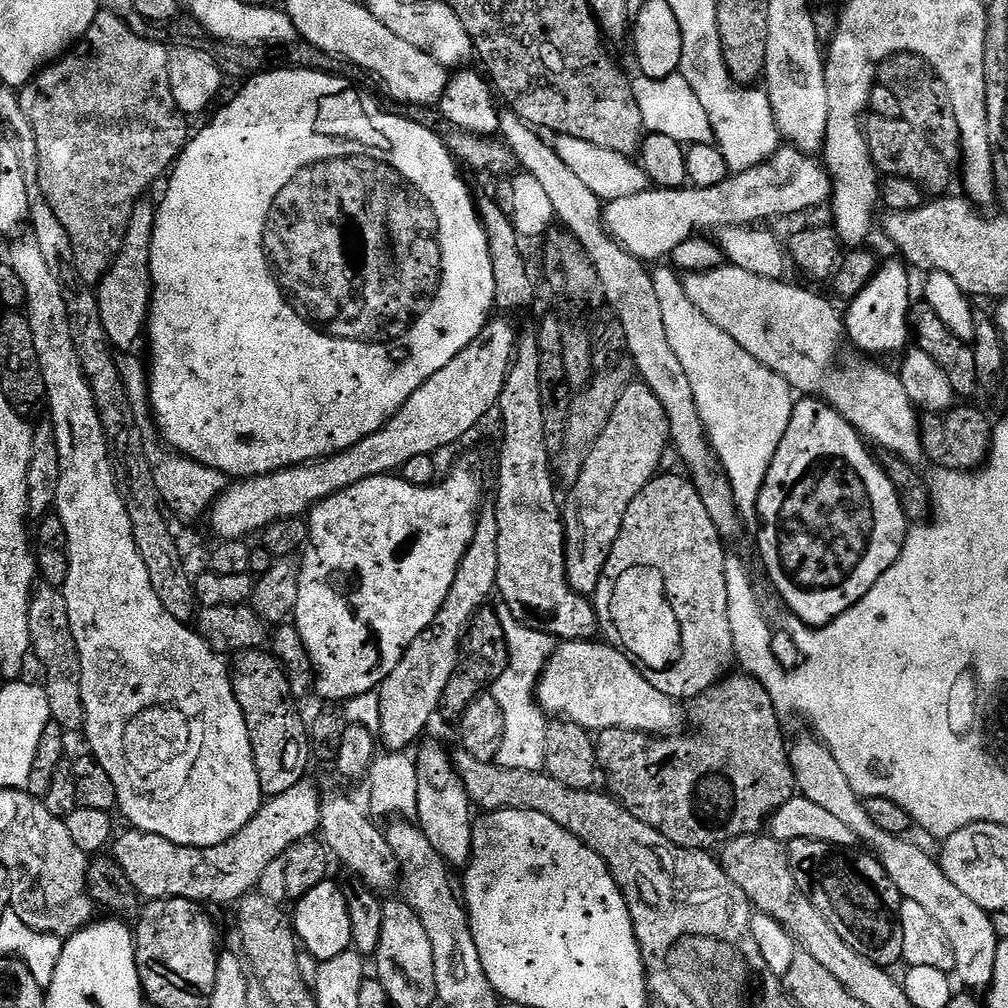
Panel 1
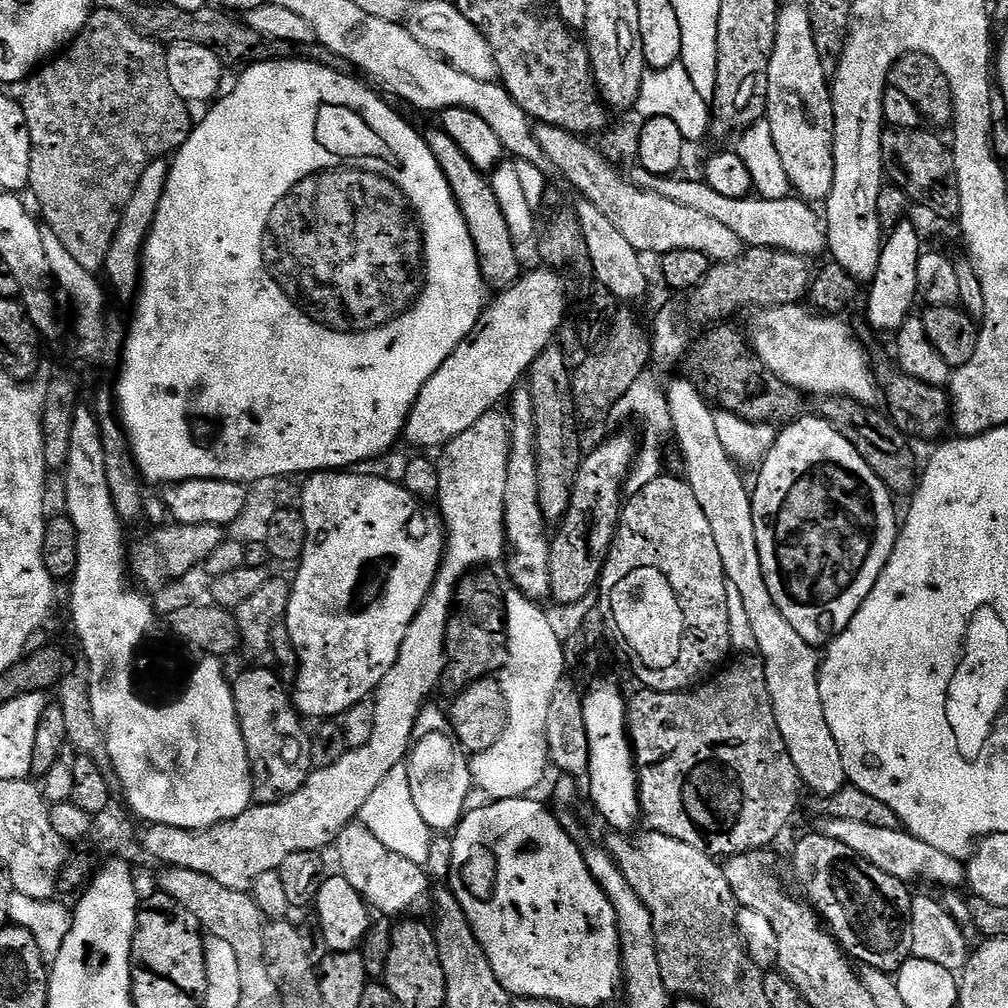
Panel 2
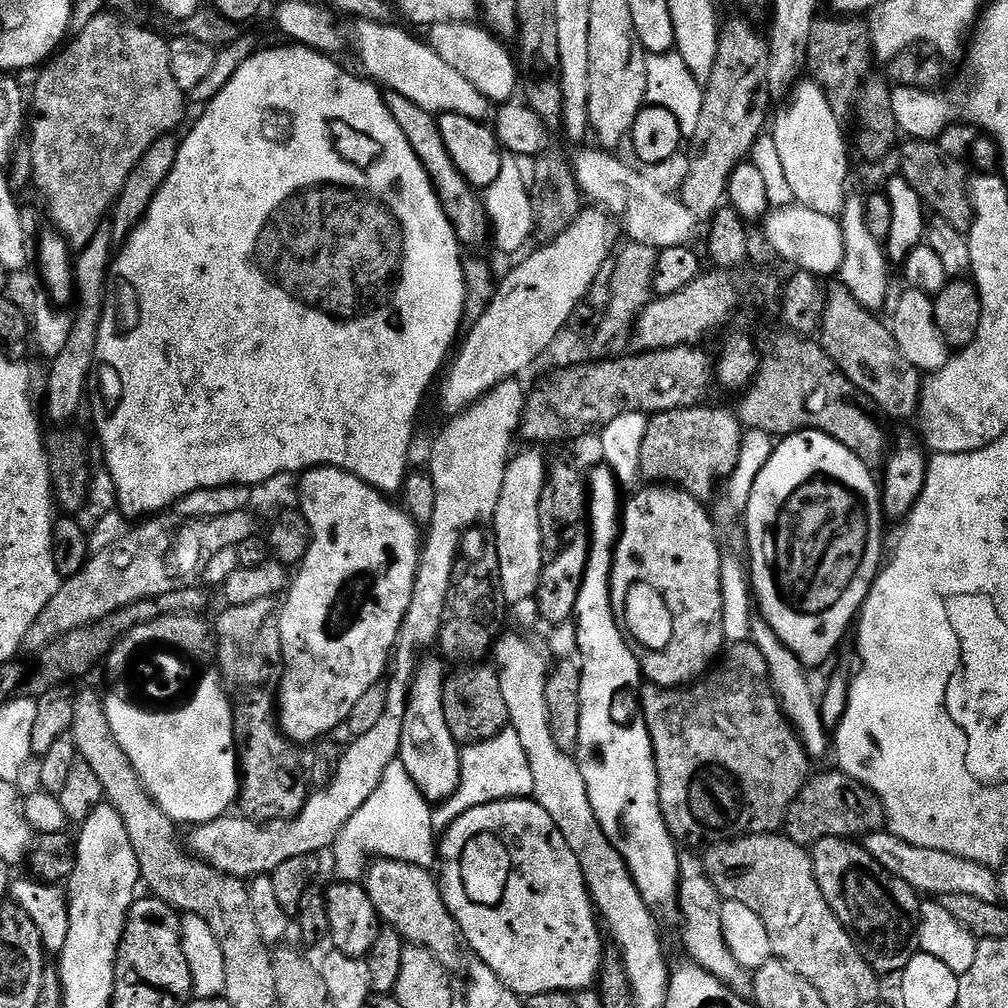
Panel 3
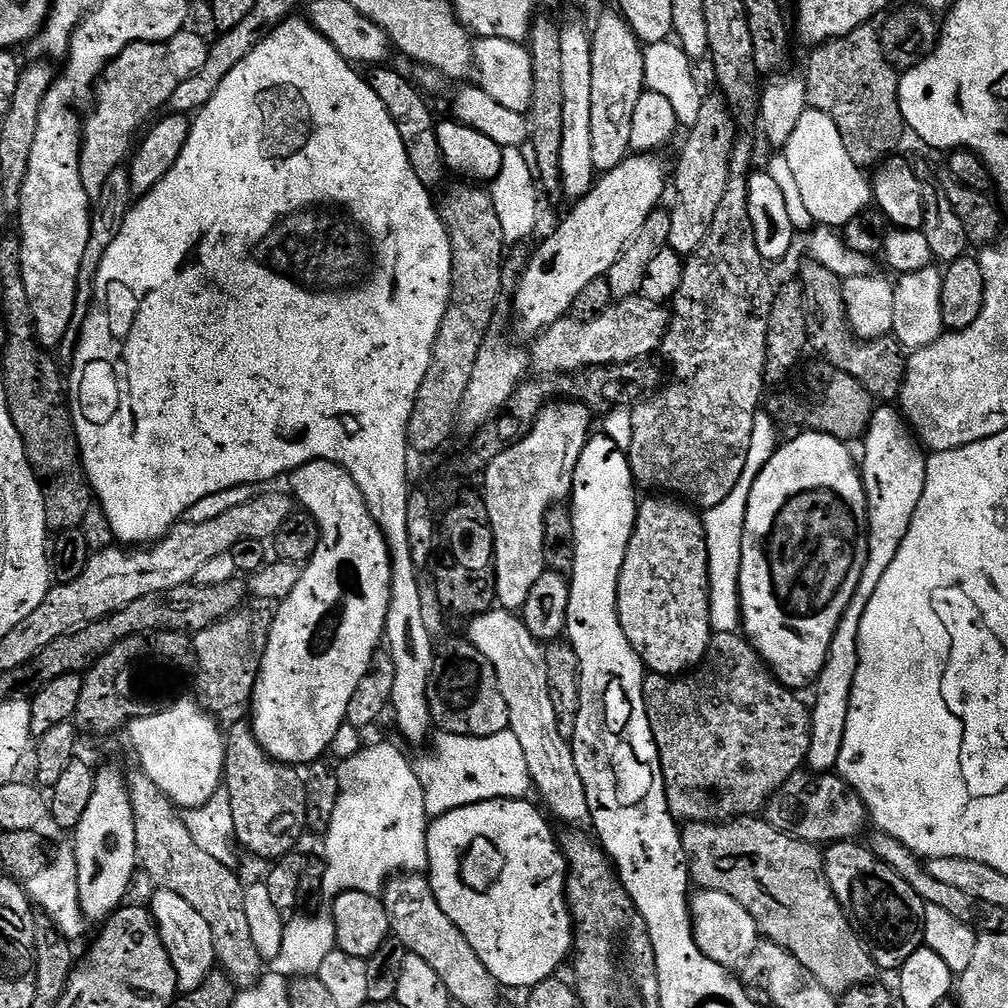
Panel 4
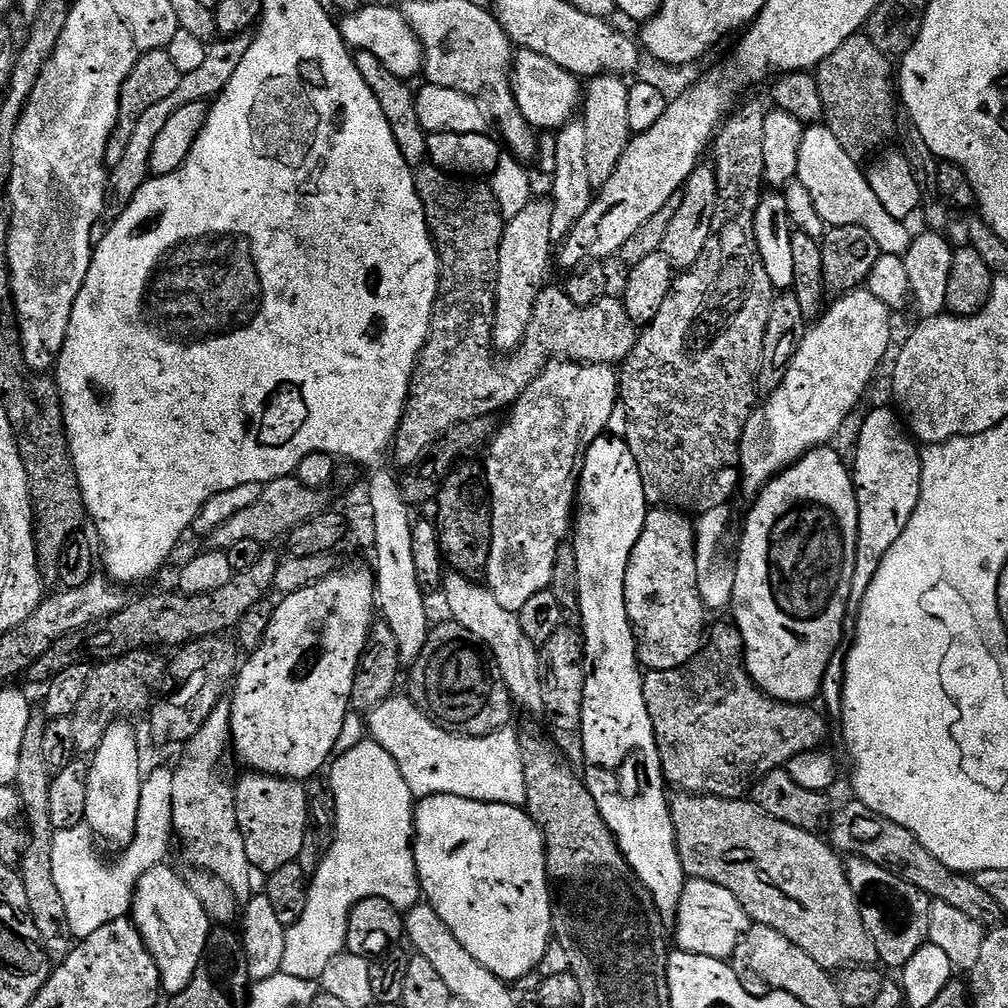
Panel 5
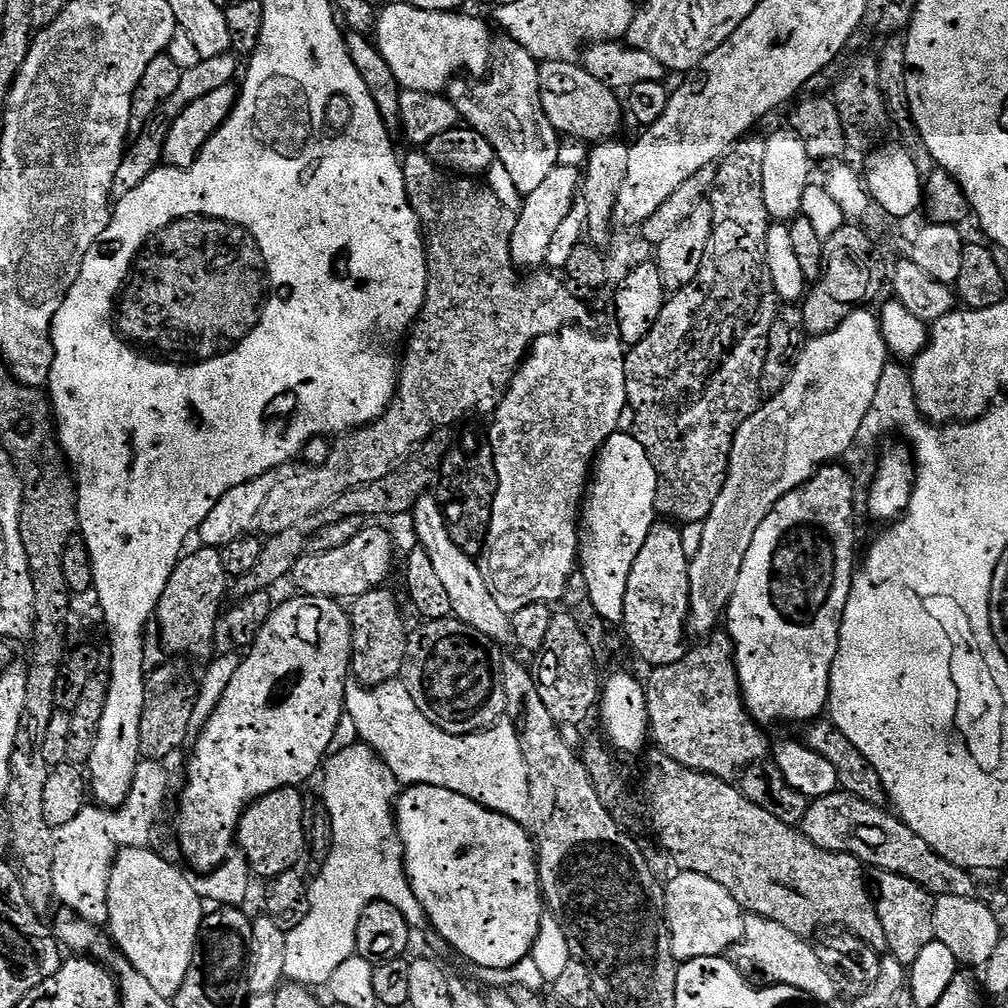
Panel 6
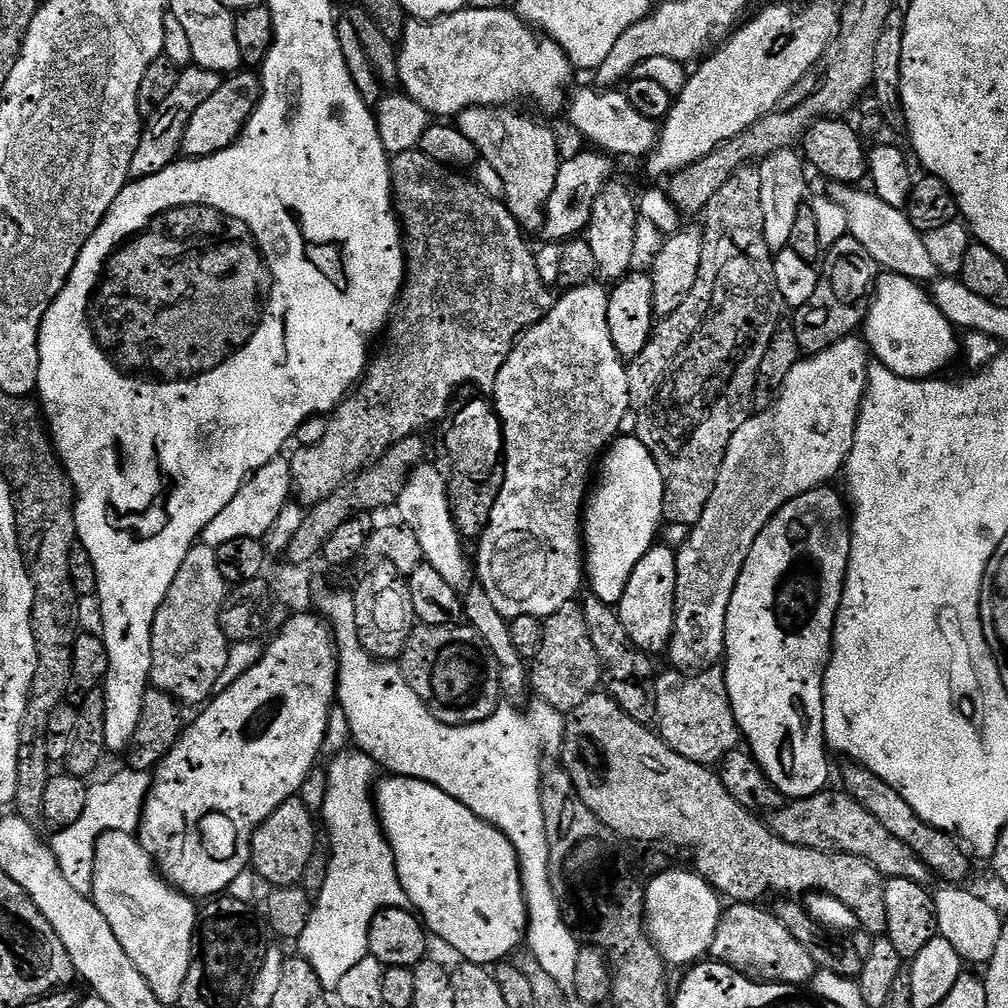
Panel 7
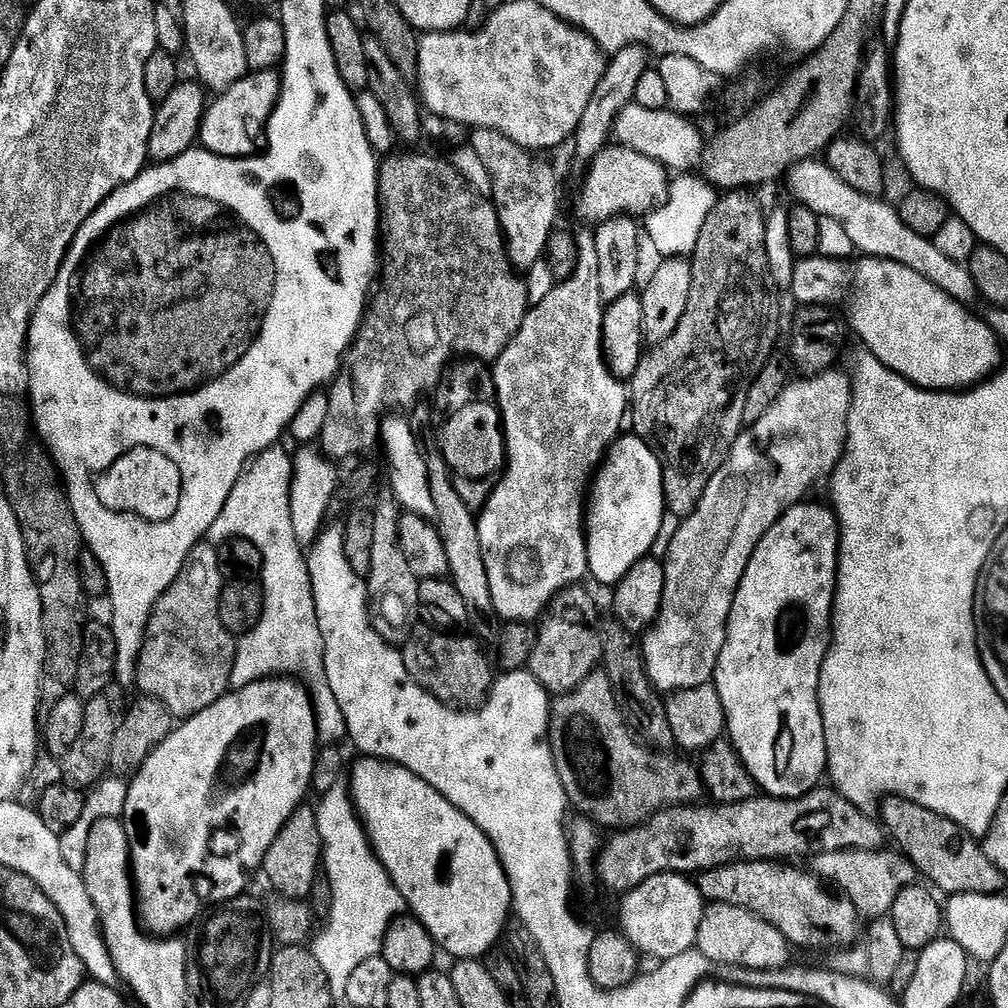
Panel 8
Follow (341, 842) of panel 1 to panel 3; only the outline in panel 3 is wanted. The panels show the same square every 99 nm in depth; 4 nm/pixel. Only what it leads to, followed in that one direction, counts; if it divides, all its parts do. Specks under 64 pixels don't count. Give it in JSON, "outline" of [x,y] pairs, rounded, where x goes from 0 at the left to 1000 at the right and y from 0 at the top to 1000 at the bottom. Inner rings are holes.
{"outline":[[[374,852],[366,856],[359,876],[367,887],[367,895],[371,895],[371,903],[384,920],[395,923],[405,937],[418,937],[427,942],[440,960],[451,962],[455,958],[458,941],[456,921],[442,899],[434,870],[426,862],[398,853]]]}

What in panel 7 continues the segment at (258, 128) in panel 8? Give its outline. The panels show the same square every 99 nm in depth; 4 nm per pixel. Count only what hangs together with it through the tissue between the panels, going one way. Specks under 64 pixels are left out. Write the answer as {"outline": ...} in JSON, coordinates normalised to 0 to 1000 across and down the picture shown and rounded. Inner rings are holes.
{"outline":[[[239,69],[219,78],[216,90],[204,97],[204,101],[200,101],[196,109],[192,109],[192,117],[188,117],[188,125],[185,125],[182,154],[187,157],[210,155],[233,143],[258,102],[258,93],[258,76],[253,70]]]}

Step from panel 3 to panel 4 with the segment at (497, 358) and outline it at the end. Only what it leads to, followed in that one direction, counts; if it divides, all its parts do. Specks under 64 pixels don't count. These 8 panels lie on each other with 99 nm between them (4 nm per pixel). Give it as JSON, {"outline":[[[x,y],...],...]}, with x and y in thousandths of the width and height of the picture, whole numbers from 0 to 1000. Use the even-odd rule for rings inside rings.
{"outline":[[[651,153],[624,154],[622,159],[618,159],[613,165],[609,165],[609,169],[598,172],[598,174],[592,178],[591,182],[587,184],[587,187],[582,190],[582,192],[580,192],[576,198],[572,198],[566,203],[567,211],[565,211],[564,214],[562,215],[561,218],[558,219],[557,222],[554,223],[553,226],[541,236],[540,243],[538,243],[537,246],[529,252],[528,259],[525,260],[524,264],[520,268],[520,271],[518,271],[516,274],[516,279],[514,279],[512,282],[512,306],[510,302],[510,313],[511,316],[513,313],[516,318],[514,318],[513,321],[511,318],[511,328],[513,325],[518,332],[525,333],[525,335],[531,335],[535,333],[536,330],[543,327],[543,325],[545,325],[545,323],[547,323],[550,319],[561,316],[561,314],[566,311],[569,300],[573,296],[573,292],[577,292],[578,286],[585,284],[585,280],[602,275],[605,264],[609,264],[609,260],[613,260],[613,256],[616,254],[616,252],[622,248],[629,235],[635,231],[637,224],[641,220],[641,216],[645,216],[645,212],[649,209],[652,209],[652,207],[656,205],[655,197],[657,197],[659,194],[659,182],[661,182],[662,179],[664,182],[665,175],[664,172],[663,175],[661,172],[659,172],[659,163],[654,159],[655,157],[656,156]]]}

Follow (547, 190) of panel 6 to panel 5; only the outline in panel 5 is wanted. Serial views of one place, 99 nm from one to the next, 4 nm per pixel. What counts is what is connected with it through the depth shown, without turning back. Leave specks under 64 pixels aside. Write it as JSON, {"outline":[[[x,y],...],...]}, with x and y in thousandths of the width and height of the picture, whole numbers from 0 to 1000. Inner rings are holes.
{"outline":[[[529,197],[509,218],[503,219],[494,248],[492,303],[488,316],[488,344],[493,350],[507,351],[519,341],[534,292],[542,284],[544,261],[550,258],[550,239],[546,232],[547,197]]]}

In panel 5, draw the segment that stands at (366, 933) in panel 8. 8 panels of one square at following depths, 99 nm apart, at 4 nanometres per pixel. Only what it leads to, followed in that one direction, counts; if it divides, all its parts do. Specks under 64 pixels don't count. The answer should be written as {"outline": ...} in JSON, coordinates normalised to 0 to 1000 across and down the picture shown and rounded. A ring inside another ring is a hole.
{"outline":[[[363,732],[351,740],[351,744],[343,744],[343,748],[332,751],[328,755],[329,762],[329,794],[333,797],[331,805],[331,826],[329,838],[320,846],[321,854],[313,861],[313,870],[309,870],[304,891],[304,903],[300,903],[300,911],[295,917],[285,918],[284,947],[280,950],[280,962],[292,970],[313,972],[327,958],[327,950],[331,950],[343,940],[343,919],[347,911],[347,903],[355,895],[363,891],[383,891],[399,907],[418,896],[417,872],[413,866],[411,851],[411,791],[407,780],[403,780],[403,772],[399,772],[399,764],[395,764],[395,756],[375,740],[375,736]]]}

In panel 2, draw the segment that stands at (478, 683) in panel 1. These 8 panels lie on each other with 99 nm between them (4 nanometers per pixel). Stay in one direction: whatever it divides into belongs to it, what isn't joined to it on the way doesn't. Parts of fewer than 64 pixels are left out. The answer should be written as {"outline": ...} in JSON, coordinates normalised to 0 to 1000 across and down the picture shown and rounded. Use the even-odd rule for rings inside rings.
{"outline":[[[488,565],[465,570],[452,585],[446,617],[442,621],[440,664],[436,686],[451,692],[470,677],[485,674],[501,662],[504,654],[504,625],[501,621],[500,598],[496,575]]]}

